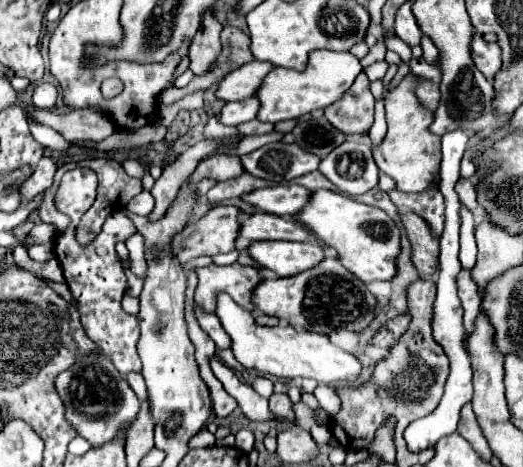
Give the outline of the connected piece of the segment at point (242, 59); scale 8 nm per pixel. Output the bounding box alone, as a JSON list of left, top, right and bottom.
[160,25,252,105]

